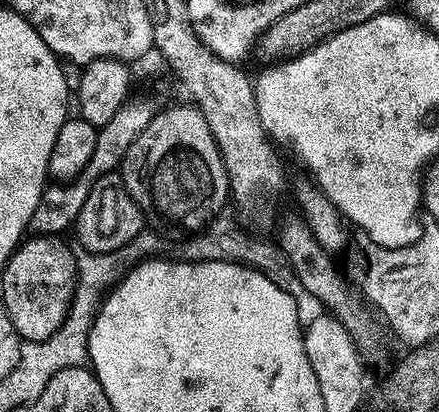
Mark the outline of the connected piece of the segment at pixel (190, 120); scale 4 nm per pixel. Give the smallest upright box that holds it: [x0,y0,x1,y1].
[119,106,231,234]

